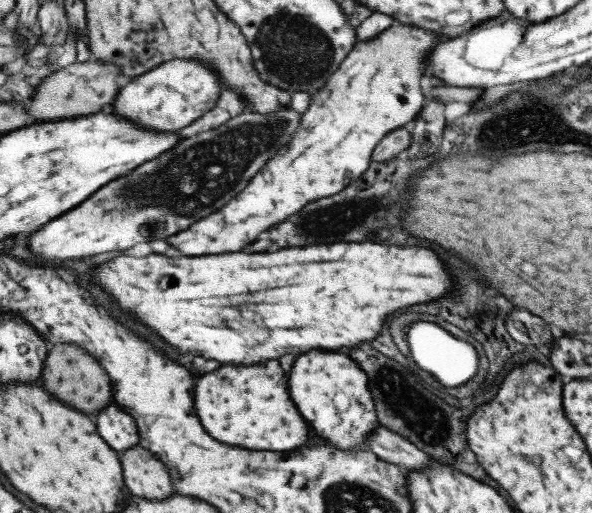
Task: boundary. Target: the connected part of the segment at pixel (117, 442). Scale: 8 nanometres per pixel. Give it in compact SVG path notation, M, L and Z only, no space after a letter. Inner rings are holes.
M113 402L94 417L98 431L105 441L119 452L140 443L140 431L136 419Z

